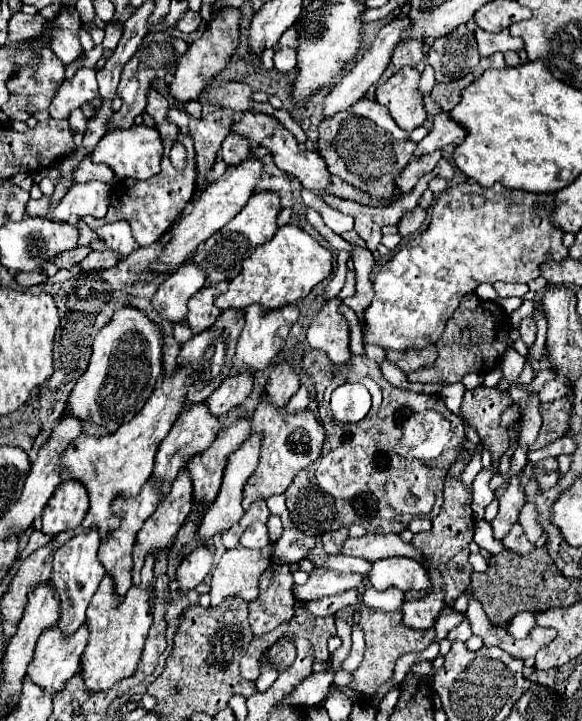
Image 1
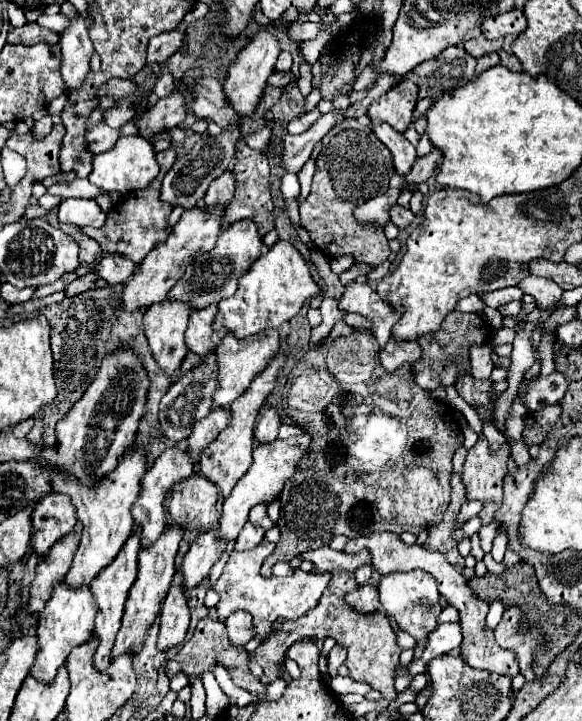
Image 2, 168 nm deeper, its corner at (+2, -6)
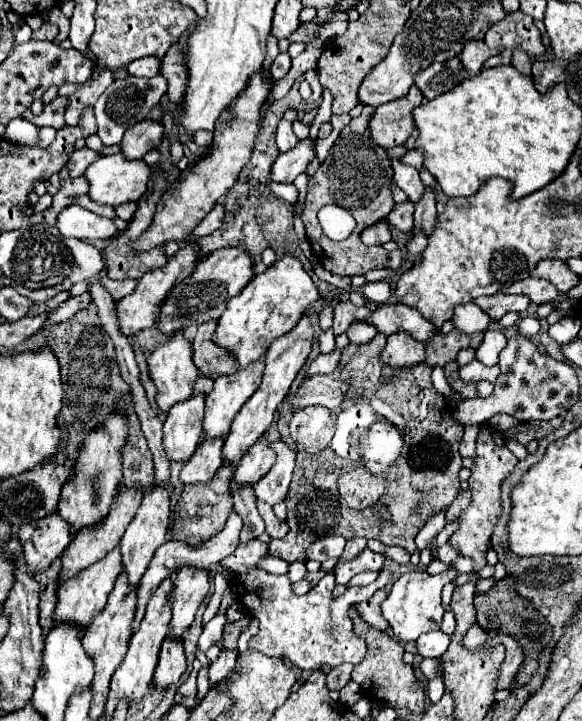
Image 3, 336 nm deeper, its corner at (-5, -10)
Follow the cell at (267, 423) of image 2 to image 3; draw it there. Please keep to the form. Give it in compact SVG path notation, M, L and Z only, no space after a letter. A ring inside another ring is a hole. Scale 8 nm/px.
M261 437L241 459L239 467L235 469L233 475L233 483L243 485L243 483L257 483L275 463L277 455L271 449L271 445L267 443L267 437Z

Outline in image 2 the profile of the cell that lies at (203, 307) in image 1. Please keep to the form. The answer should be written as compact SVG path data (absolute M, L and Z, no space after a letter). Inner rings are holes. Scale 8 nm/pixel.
M216 305L206 307L204 311L192 311L190 323L188 323L188 329L186 329L186 347L188 347L188 351L204 357L220 345L220 341L228 333L228 330L222 328L216 333L212 329L212 321L214 321L216 311L218 311Z

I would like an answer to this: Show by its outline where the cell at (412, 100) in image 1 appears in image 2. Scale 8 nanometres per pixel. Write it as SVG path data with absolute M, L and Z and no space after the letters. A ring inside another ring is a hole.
M402 79L398 85L394 85L388 93L384 93L368 107L368 117L374 125L388 123L392 129L404 133L412 121L416 97L418 85L410 79Z

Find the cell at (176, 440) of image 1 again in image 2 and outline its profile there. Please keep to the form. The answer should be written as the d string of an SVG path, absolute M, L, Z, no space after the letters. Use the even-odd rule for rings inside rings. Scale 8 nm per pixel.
M178 445L166 447L164 453L156 459L156 463L144 473L144 477L140 481L138 499L132 505L132 517L134 517L132 533L136 533L140 529L140 547L152 545L164 533L164 527L166 527L166 523L164 523L164 501L166 501L166 495L168 495L168 491L170 491L170 487L174 483L188 479L192 473L194 473L194 459L188 459L188 455L184 455Z

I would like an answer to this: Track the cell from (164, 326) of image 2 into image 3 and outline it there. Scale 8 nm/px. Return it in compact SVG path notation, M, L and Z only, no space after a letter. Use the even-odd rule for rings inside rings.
M175 331L167 335L167 341L163 345L157 345L157 349L149 355L147 363L149 363L151 379L157 385L157 403L163 413L167 413L175 403L191 397L199 371L195 371L195 363L191 359L191 341L183 335L183 331Z

